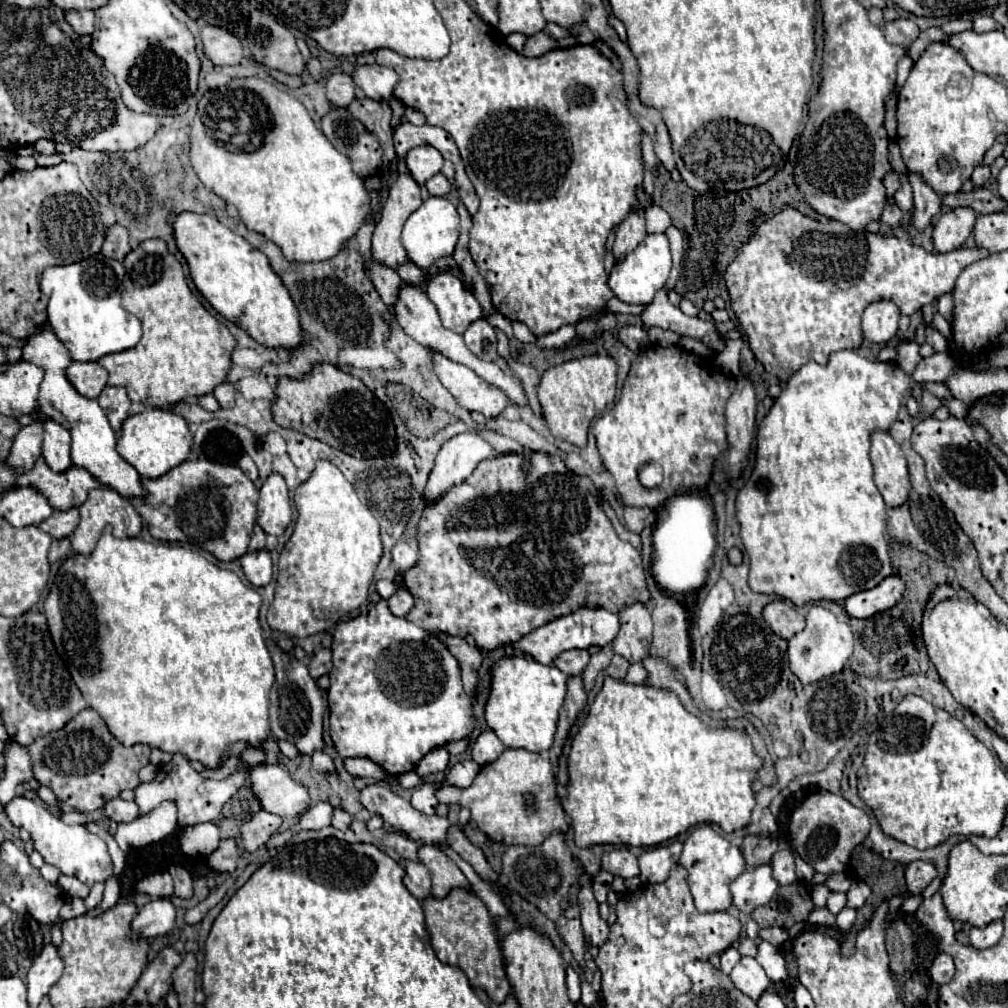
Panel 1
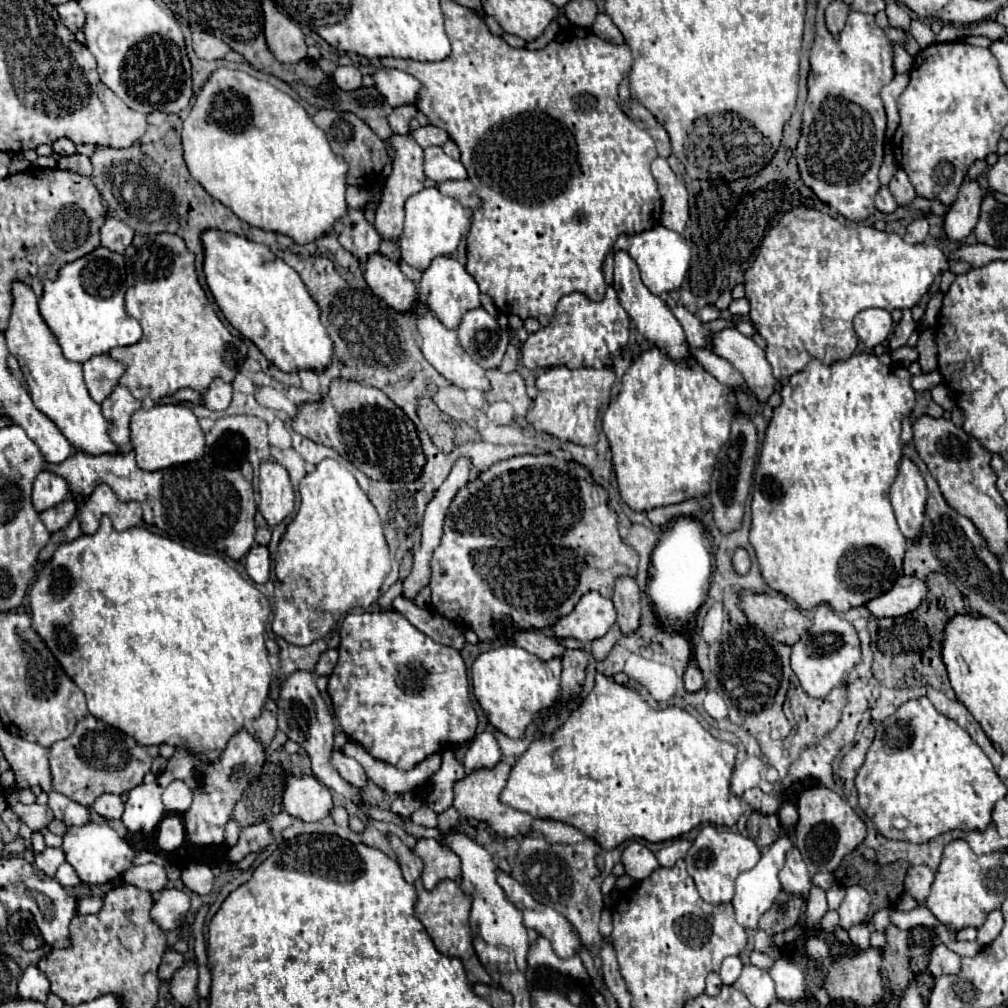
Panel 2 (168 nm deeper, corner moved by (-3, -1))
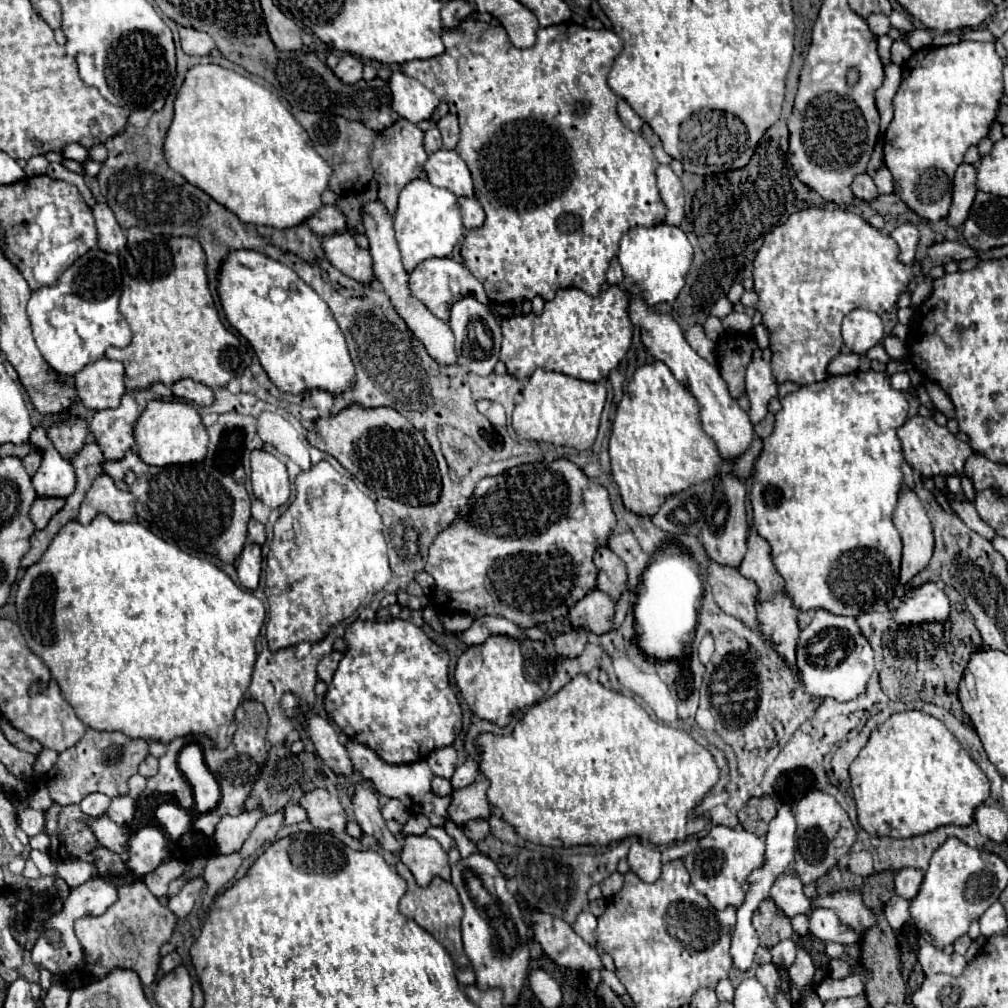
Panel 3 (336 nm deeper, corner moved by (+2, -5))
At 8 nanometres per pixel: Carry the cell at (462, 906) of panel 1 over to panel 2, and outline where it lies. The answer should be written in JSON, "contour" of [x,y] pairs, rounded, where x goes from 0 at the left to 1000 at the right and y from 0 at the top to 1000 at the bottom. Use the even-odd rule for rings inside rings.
{"contour":[[[415,873],[413,877],[413,885],[415,885],[415,895],[413,895],[413,905],[411,909],[421,917],[423,925],[427,927],[433,942],[444,950],[456,950],[462,966],[464,966],[464,974],[466,976],[484,976],[484,978],[492,978],[492,974],[486,970],[486,966],[480,962],[480,958],[476,956],[470,938],[468,938],[468,921],[466,921],[466,901],[468,901],[468,893],[464,887],[460,887],[452,875],[448,873],[438,873],[431,883],[423,883],[419,879],[419,875]]]}

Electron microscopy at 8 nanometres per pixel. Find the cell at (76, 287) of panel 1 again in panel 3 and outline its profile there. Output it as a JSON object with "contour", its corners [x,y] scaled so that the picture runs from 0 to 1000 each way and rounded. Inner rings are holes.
{"contour":[[[98,246],[88,248],[74,258],[55,284],[43,284],[31,292],[27,312],[41,353],[63,371],[76,371],[86,361],[104,353],[108,343],[124,345],[130,339],[130,327],[116,308],[120,294],[120,266],[116,252]]]}

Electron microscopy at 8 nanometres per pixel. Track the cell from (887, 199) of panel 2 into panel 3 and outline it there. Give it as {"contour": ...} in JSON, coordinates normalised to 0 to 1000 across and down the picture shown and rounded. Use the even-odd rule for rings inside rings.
{"contour":[[[854,171],[854,173],[850,173],[848,177],[846,177],[846,181],[844,181],[844,190],[846,190],[846,194],[850,194],[852,198],[866,198],[866,196],[870,196],[870,187],[868,187],[868,183],[866,183],[866,179],[864,179],[864,175],[860,173],[860,171]]]}

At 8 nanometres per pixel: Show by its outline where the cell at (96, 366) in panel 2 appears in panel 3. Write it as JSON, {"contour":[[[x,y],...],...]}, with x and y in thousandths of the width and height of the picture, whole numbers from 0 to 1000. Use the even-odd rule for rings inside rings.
{"contour":[[[100,355],[74,371],[76,393],[90,407],[116,405],[120,393],[126,389],[122,375],[124,365],[120,359]]]}

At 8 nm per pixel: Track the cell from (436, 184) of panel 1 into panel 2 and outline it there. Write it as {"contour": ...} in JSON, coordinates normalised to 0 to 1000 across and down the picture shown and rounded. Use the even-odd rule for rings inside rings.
{"contour":[[[442,179],[435,183],[435,188],[438,188],[438,192],[454,198],[458,204],[462,206],[472,206],[476,202],[470,185],[464,179]]]}

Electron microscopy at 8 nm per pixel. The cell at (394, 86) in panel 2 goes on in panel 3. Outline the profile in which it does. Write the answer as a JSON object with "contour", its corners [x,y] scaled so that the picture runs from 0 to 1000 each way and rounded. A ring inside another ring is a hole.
{"contour":[[[390,71],[386,85],[390,93],[390,109],[396,115],[414,123],[418,119],[426,119],[432,113],[436,97],[412,77],[406,77],[400,71]]]}

